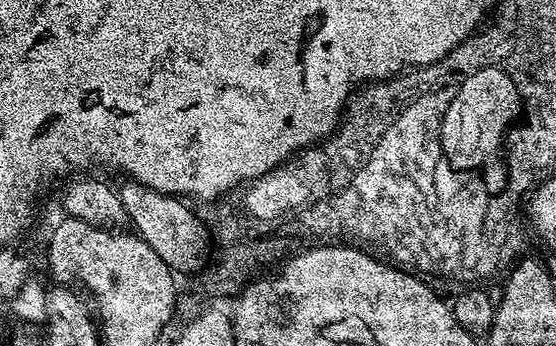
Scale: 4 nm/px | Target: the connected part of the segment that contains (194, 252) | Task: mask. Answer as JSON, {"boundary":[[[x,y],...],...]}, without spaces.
{"boundary":[[[126,179],[123,182],[118,189],[118,197],[124,203],[133,232],[142,237],[144,243],[148,243],[148,247],[152,247],[152,251],[156,251],[156,255],[160,255],[175,274],[197,274],[205,269],[212,253],[212,233],[207,222],[205,225],[196,214],[190,213],[185,200],[144,187],[139,181]]]}

